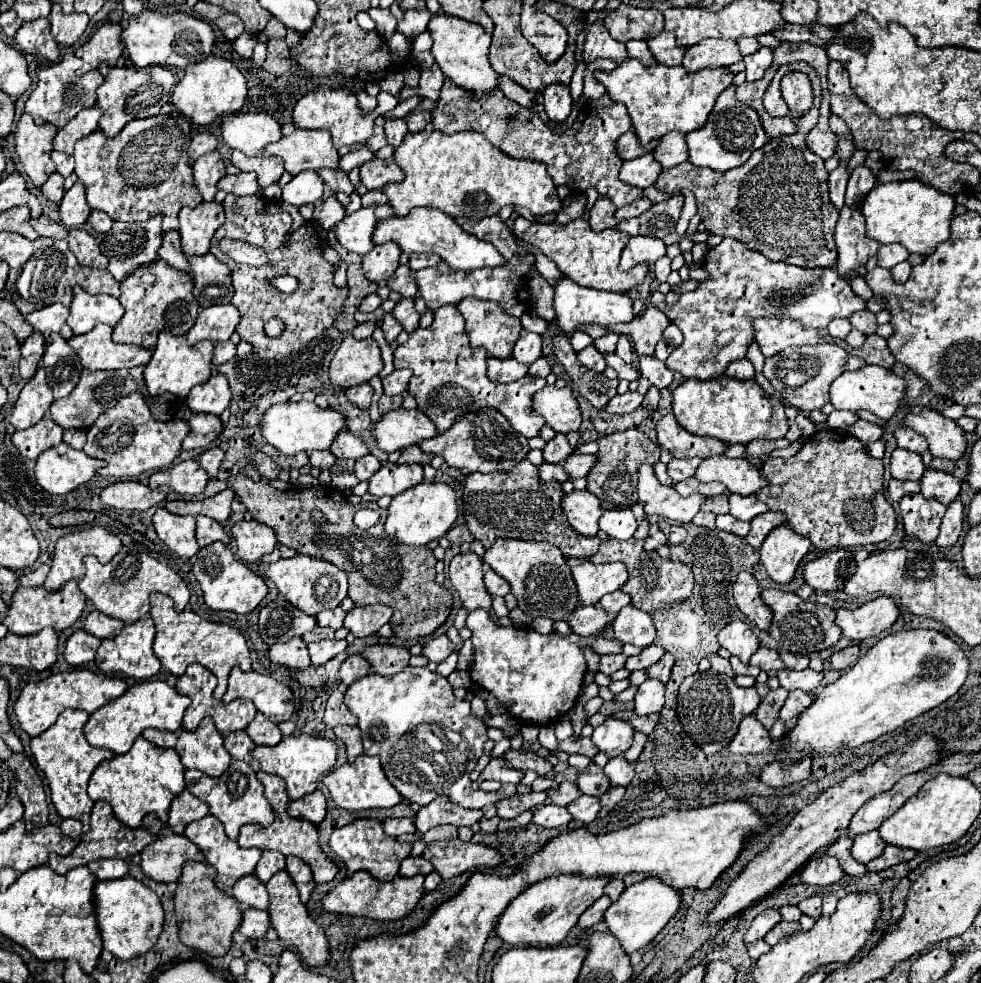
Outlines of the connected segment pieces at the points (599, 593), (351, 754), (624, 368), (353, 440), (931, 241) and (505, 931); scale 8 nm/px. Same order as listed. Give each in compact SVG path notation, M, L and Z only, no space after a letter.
M568 559L566 563L572 571L580 605L596 605L606 593L616 591L628 579L624 563L594 565L586 559Z
M338 725L338 727L334 727L334 735L336 735L338 739L344 741L348 761L354 763L354 759L356 759L358 755L362 755L362 739L360 739L360 731L358 731L358 727Z
M606 353L604 355L604 359L606 359L606 363L608 363L608 367L612 367L616 373L618 373L618 379L626 379L626 381L634 381L634 379L638 379L640 375L636 373L636 369L632 367L632 365L626 365L616 353Z
M340 431L330 445L330 453L338 459L358 459L362 455L368 455L370 449L360 437L352 435L350 431Z
M892 181L878 183L862 201L862 215L866 219L866 235L884 243L900 243L910 253L930 255L950 237L950 221L954 211L954 197L946 195L922 181Z
M560 875L560 877L548 877L544 881L538 881L524 889L500 915L496 925L496 935L502 943L516 945L542 945L542 947L554 947L564 941L568 931L576 925L578 917L594 903L598 897L602 897L604 885L610 881L610 877L594 877L586 879L582 875Z

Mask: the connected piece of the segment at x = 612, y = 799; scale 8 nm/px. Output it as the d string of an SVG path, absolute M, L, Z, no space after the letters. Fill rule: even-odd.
M610 787L610 789L600 797L600 805L602 805L602 809L600 809L598 817L606 817L606 815L616 807L616 803L624 797L624 793L626 793L624 787Z

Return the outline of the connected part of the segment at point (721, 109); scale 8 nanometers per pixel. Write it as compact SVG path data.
M730 85L728 89L720 93L712 113L708 115L706 125L686 135L690 163L694 163L696 167L710 167L716 171L728 171L728 169L734 169L746 163L752 151L762 147L766 141L768 137L764 137L764 129L762 129L758 111L754 111L752 107L736 99L734 85Z

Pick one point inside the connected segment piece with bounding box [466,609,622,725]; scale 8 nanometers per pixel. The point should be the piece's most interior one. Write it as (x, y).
(537, 678)

